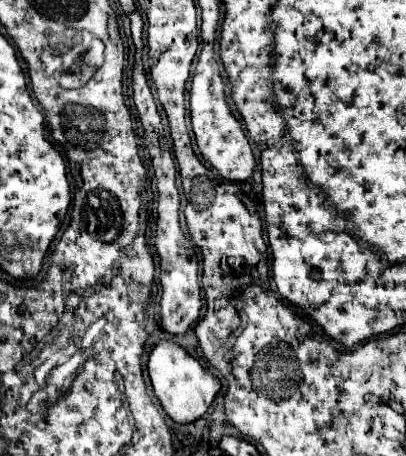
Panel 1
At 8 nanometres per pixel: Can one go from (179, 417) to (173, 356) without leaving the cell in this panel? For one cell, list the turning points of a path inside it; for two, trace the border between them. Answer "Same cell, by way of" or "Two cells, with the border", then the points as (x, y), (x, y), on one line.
Same cell, by way of (180, 368)

